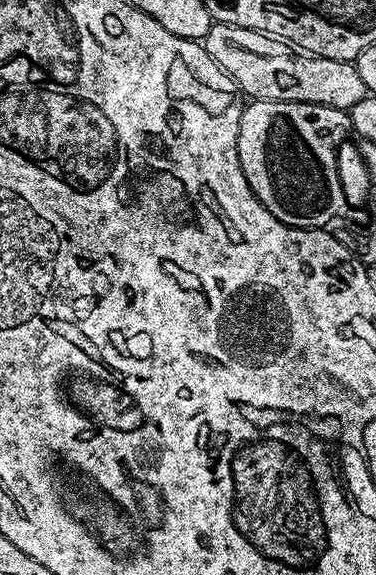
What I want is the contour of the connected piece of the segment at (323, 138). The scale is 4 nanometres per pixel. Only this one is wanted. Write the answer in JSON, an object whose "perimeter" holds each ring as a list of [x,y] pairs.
{"perimeter":[[[251,101],[246,106],[241,115],[239,124],[239,138],[237,139],[237,151],[239,152],[239,162],[241,171],[249,183],[249,187],[257,195],[257,199],[277,220],[286,225],[291,225],[294,229],[321,229],[330,226],[330,221],[335,221],[343,212],[349,209],[345,195],[342,194],[341,181],[338,179],[337,153],[338,147],[348,140],[351,128],[350,114],[343,109],[325,107],[324,104],[301,103],[300,101]]]}

